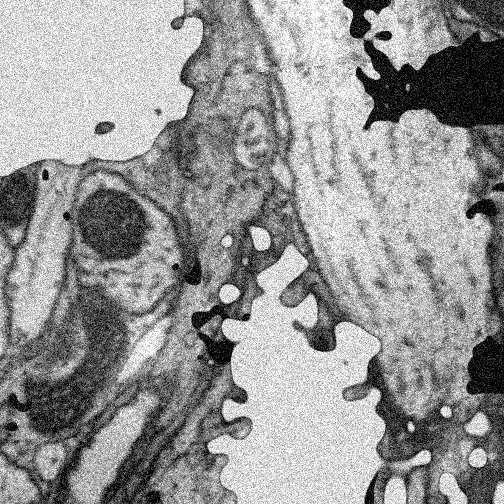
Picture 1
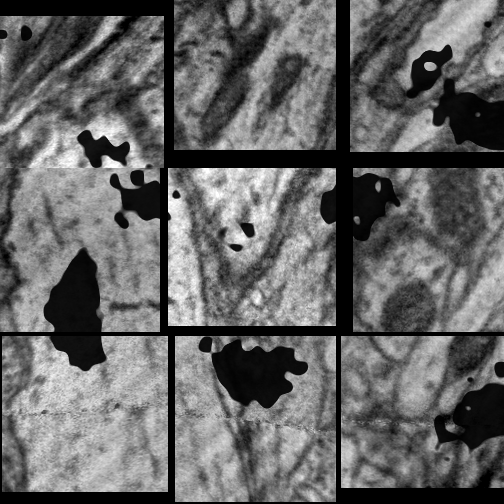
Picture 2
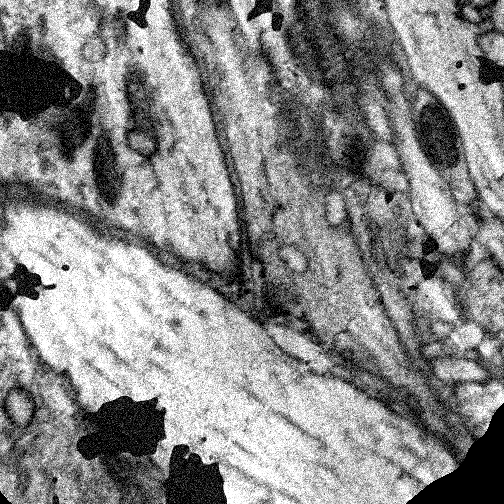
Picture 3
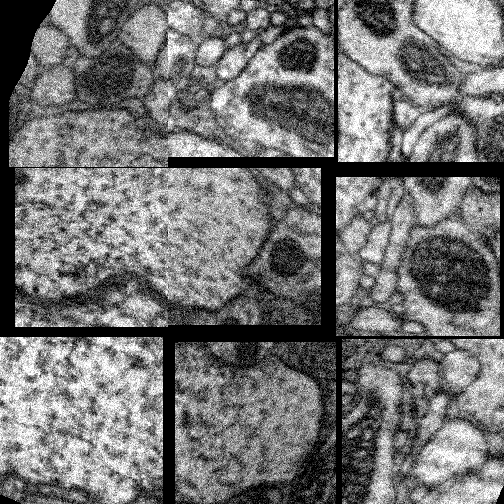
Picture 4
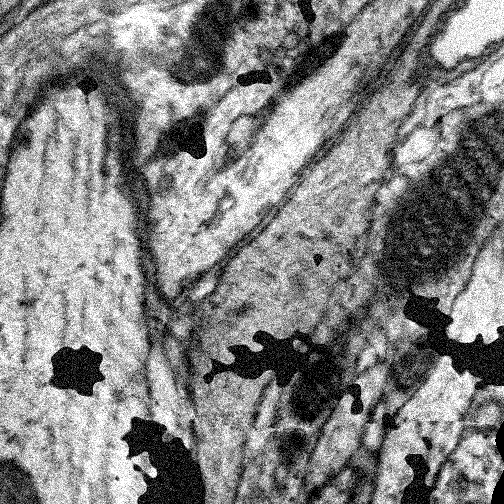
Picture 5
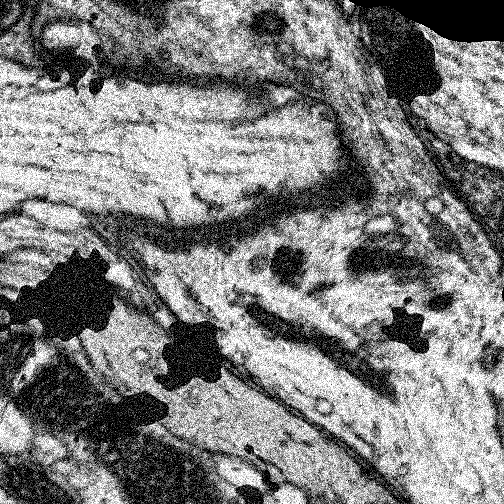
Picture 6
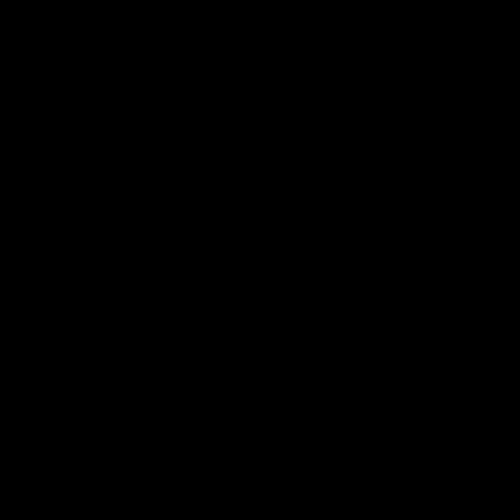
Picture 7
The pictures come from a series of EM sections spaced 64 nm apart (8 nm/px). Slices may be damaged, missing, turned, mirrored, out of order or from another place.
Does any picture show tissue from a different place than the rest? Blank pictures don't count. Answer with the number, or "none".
4

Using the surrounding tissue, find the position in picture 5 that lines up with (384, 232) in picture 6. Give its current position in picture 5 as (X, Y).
(156, 52)

